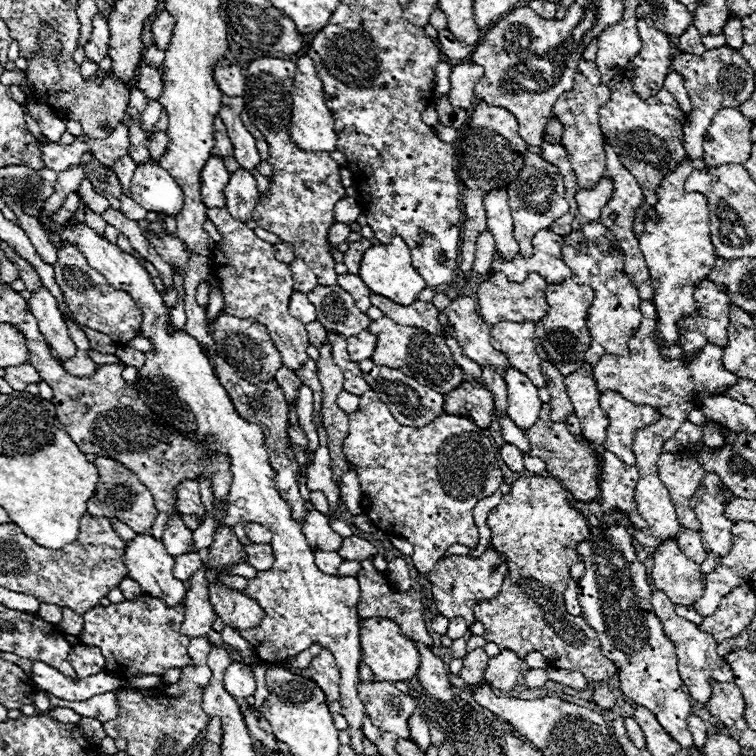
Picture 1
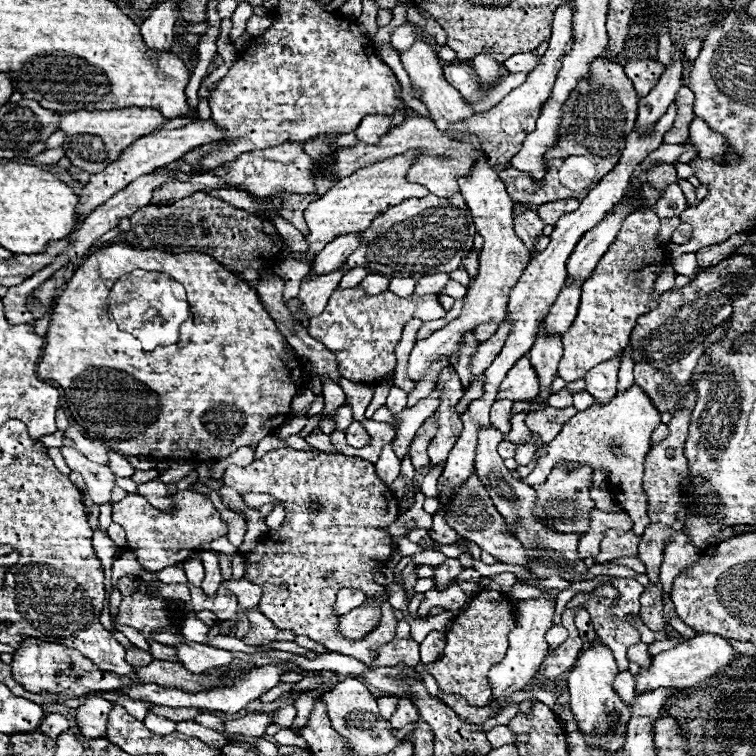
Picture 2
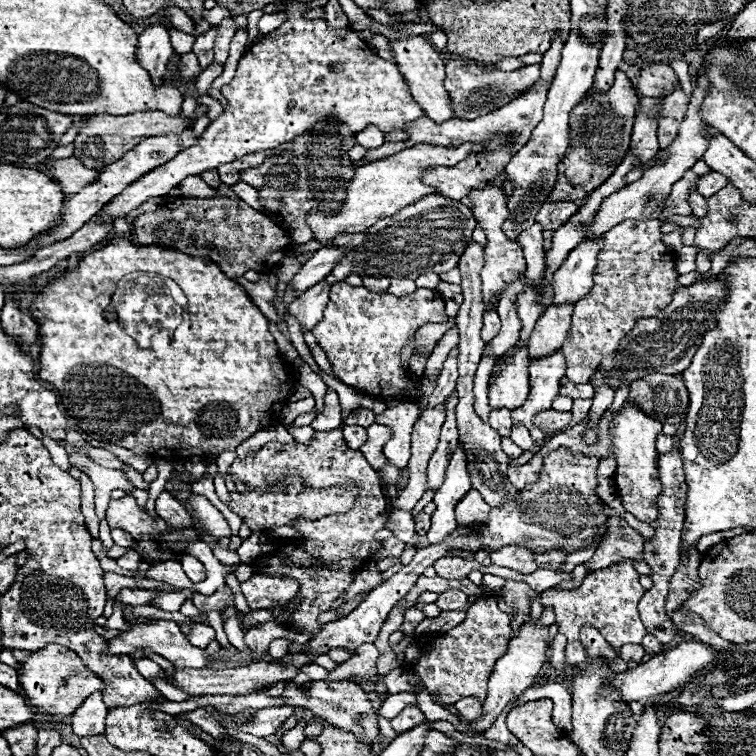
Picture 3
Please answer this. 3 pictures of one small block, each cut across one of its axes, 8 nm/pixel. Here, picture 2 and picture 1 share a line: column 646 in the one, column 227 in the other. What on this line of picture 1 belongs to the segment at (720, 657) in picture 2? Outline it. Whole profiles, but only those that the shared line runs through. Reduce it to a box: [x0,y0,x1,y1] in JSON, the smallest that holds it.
[224,662,256,700]

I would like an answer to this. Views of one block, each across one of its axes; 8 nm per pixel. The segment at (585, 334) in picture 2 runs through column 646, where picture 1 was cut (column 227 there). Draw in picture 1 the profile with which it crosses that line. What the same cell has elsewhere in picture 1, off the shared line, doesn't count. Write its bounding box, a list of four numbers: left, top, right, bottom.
[208,208,310,370]

